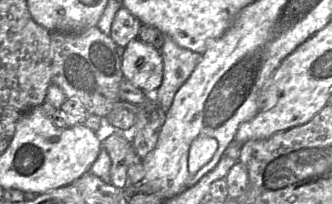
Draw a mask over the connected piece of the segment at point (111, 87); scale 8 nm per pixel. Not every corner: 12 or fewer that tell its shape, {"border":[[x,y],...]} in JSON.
{"border":[[97,26],[50,32],[52,83],[88,114],[121,99],[117,44]]}

